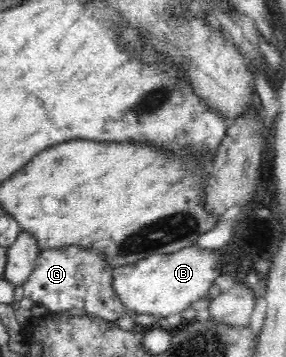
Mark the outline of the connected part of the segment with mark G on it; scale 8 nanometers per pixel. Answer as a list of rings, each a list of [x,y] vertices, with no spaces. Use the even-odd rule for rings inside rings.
[[[71,245],[68,247],[40,251],[33,272],[24,282],[24,296],[31,298],[35,305],[46,306],[52,315],[61,312],[95,313],[107,320],[116,321],[121,316],[135,318],[137,311],[127,309],[121,297],[117,295],[115,287],[115,268],[105,253],[99,249]]]

